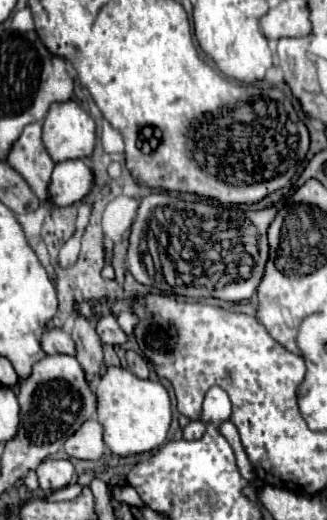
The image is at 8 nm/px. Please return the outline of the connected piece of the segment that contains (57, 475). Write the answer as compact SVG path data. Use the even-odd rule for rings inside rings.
M46 459L36 469L40 489L44 493L56 491L56 489L62 489L62 487L70 485L74 473L76 473L74 465L68 459Z

